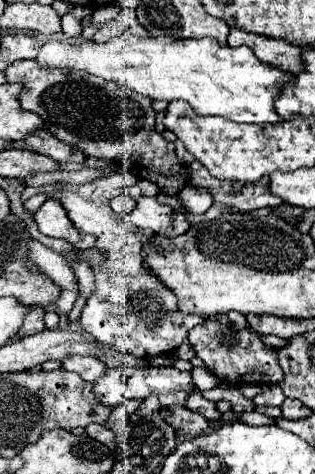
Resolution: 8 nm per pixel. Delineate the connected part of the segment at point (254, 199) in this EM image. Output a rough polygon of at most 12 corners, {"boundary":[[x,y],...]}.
{"boundary":[[208,169],[192,173],[214,203],[240,213],[278,207],[266,183],[218,181]]}

